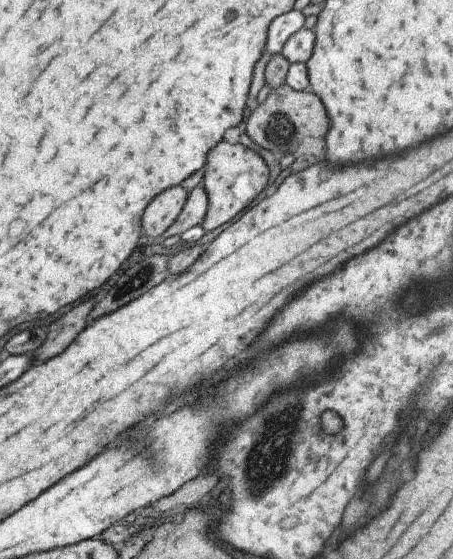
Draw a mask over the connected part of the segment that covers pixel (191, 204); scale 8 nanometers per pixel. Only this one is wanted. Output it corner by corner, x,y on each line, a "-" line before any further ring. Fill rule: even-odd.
199,184
187,193
185,205
172,224
163,232
163,236
160,239
162,240
172,235
181,235
194,225
200,225
206,211
207,196
202,184

